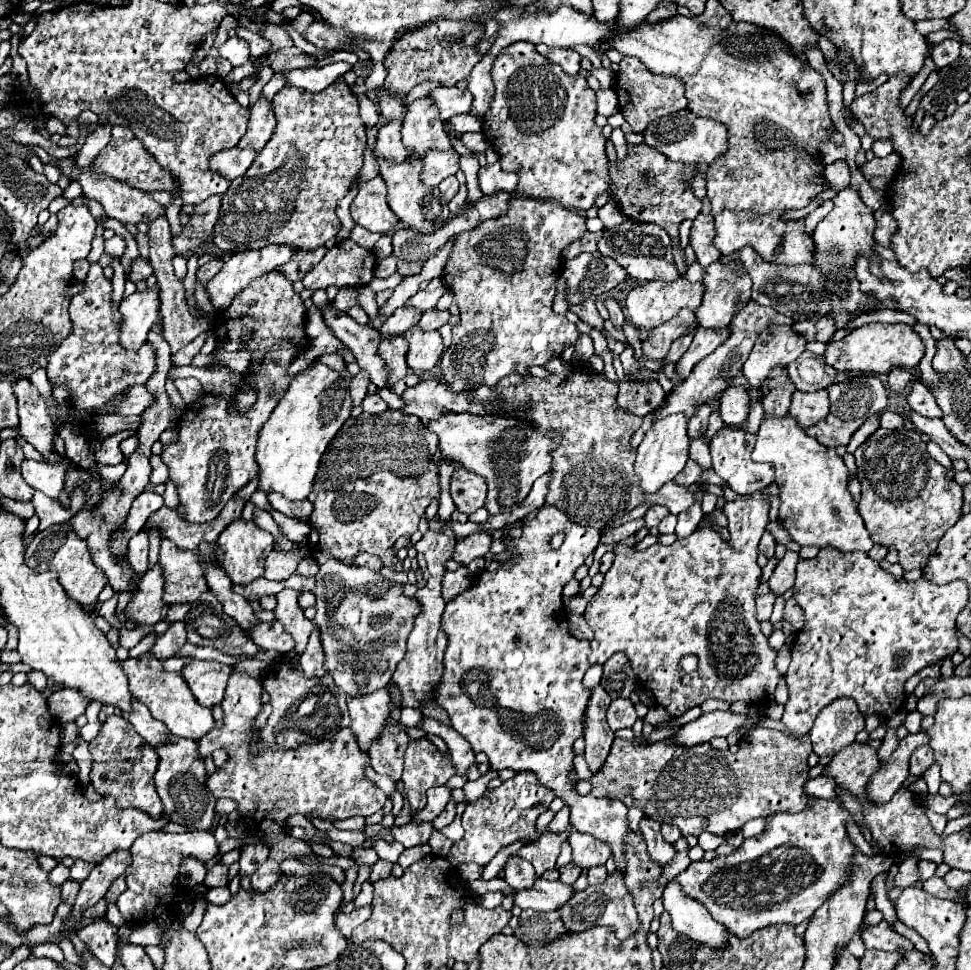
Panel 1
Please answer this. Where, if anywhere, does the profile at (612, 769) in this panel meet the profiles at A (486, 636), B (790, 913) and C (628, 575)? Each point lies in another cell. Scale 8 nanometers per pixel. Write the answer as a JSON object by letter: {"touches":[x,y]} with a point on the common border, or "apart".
{"A":{"touches":[610,797]},"B":{"touches":[789,811]},"C":"apart"}

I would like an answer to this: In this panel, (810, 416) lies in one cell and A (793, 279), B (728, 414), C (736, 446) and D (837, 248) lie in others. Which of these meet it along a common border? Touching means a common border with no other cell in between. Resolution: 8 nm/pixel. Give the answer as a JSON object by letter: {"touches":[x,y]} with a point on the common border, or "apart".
{"A":"apart","B":"apart","C":"apart","D":"apart"}

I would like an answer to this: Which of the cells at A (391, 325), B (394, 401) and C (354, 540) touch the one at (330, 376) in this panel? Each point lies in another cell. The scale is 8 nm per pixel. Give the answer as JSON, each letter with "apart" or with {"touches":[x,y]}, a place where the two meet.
{"A":"apart","B":"apart","C":{"touches":[322,456]}}

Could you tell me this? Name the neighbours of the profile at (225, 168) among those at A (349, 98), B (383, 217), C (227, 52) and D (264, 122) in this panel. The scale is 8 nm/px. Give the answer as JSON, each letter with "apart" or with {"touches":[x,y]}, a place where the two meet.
{"A":{"touches":[246,170]},"B":"apart","C":"apart","D":{"touches":[247,146]}}

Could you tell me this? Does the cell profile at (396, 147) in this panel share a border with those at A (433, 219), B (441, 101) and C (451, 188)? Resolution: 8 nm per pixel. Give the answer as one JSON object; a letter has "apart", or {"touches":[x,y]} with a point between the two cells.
{"A":{"touches":[391,162]},"B":"apart","C":"apart"}

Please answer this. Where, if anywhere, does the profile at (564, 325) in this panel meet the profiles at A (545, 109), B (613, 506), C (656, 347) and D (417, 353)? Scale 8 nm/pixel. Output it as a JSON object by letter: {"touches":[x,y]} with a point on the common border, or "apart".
{"A":{"touches":[550,200]},"B":{"touches":[481,385]},"C":"apart","D":{"touches":[440,356]}}

